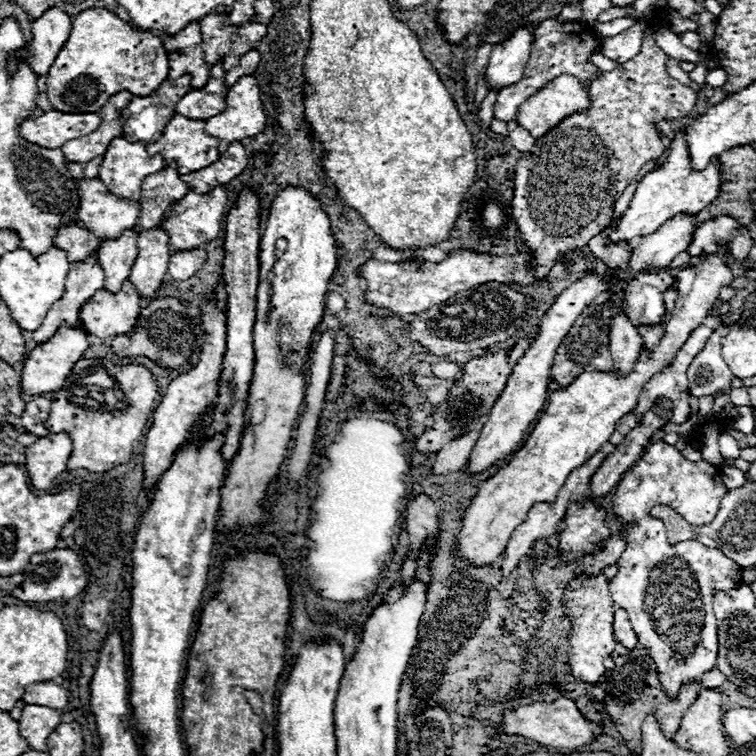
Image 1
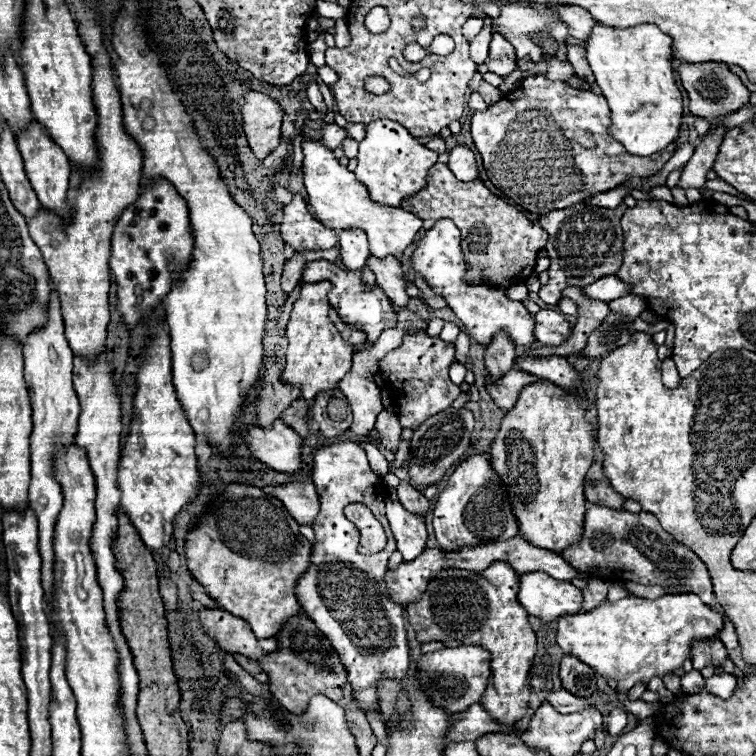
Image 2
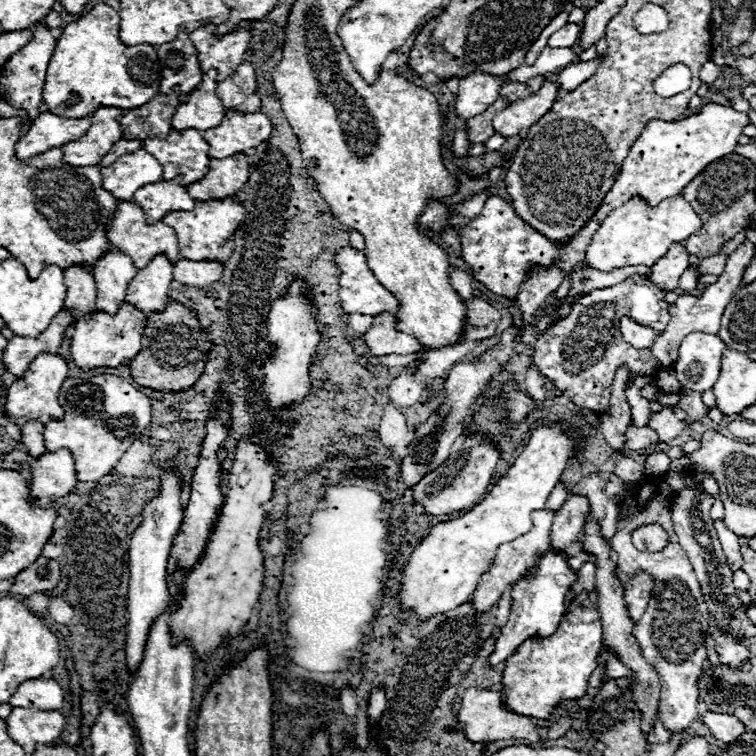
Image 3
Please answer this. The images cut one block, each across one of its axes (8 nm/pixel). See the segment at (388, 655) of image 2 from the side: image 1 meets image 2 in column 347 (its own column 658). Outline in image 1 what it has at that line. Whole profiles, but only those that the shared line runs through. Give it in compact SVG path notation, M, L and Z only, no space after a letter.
M656 442L646 448L642 458L624 474L624 478L616 486L616 494L612 498L614 516L620 518L624 524L630 524L628 544L622 556L618 558L618 574L610 582L612 600L622 606L628 616L630 624L638 636L640 646L650 650L652 660L658 666L660 682L668 690L668 694L676 694L680 686L688 680L698 680L704 672L712 670L718 658L718 622L712 610L714 592L726 592L738 588L742 584L742 566L734 560L726 558L720 550L708 548L698 540L684 540L678 544L668 544L664 522L650 516L654 506L670 506L676 514L680 514L692 526L706 526L714 520L720 508L720 500L726 496L728 488L722 482L722 470L708 462L690 462L686 460L674 446L666 442Z

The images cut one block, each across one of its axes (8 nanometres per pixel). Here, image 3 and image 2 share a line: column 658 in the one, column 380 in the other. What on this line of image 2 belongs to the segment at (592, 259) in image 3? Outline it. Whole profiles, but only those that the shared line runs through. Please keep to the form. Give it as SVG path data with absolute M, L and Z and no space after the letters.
M304 140L302 152L304 152L304 166L302 166L304 186L308 192L308 204L314 216L324 226L334 230L342 230L350 226L364 230L368 236L370 252L376 258L384 258L388 254L402 258L402 252L412 244L416 232L422 228L422 220L402 208L390 208L390 206L372 202L366 186L356 180L354 172L350 172L346 166L340 164L340 160L322 140Z

